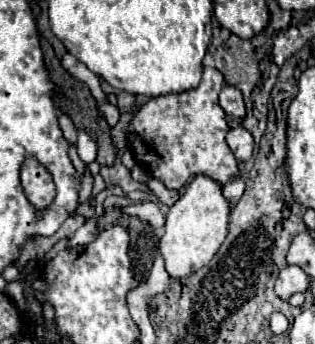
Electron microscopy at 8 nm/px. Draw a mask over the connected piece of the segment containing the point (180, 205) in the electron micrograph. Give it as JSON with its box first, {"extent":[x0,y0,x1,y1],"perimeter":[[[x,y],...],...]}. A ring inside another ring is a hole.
{"extent":[157,175,229,279],"perimeter":[[[197,175],[165,215],[165,235],[157,243],[157,251],[165,261],[169,277],[185,279],[193,271],[205,267],[227,237],[227,223],[229,203],[221,193],[221,185],[211,177]]]}

